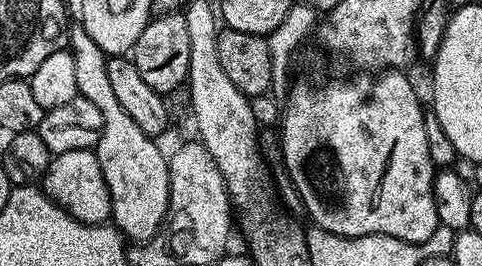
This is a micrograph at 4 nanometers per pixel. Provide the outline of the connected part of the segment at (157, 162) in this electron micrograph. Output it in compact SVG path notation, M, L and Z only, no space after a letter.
M81 22L68 27L68 47L76 63L76 85L79 96L100 108L104 116L101 137L95 145L106 186L109 189L113 224L130 243L145 243L160 230L170 204L170 166L153 138L147 136L136 121L118 103L107 71L107 54L96 44Z

